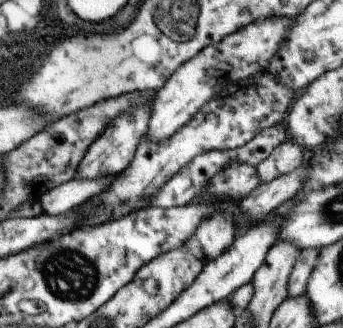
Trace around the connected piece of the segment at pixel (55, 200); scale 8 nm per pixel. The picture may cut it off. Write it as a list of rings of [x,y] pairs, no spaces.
[[[117,175],[92,180],[72,179],[46,191],[38,200],[40,215],[56,216],[72,211],[81,202],[100,194],[116,177]]]

